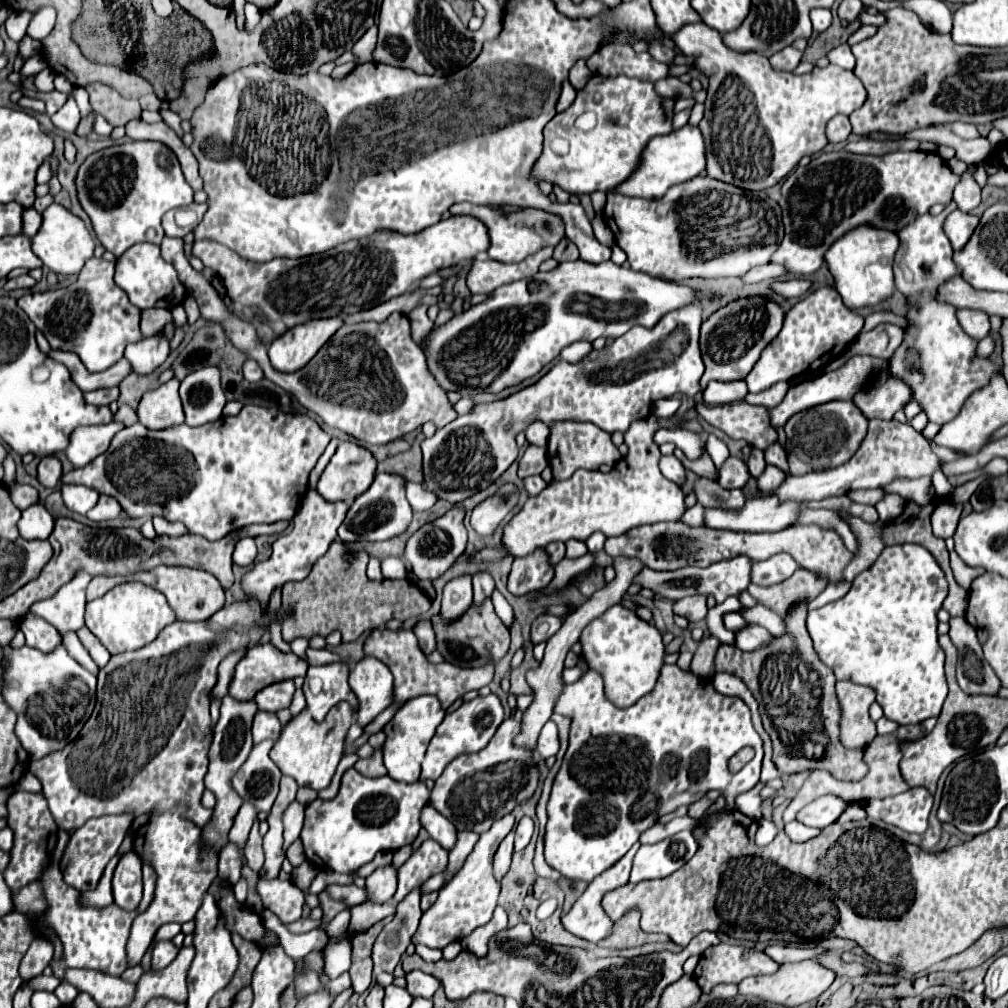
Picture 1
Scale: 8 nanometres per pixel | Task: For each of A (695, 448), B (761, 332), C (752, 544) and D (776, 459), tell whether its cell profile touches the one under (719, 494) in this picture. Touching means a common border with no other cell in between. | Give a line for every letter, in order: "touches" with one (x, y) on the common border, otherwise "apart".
A: apart
B: apart
C: apart
D: apart

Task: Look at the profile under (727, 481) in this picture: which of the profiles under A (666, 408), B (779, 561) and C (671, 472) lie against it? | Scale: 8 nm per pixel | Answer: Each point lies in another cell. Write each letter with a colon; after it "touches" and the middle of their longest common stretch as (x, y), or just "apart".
A: apart
B: apart
C: apart

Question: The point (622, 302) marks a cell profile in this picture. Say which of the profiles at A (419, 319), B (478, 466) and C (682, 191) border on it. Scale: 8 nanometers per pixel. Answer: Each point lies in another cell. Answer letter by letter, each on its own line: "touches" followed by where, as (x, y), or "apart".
A: touches (427, 335)
B: touches (658, 321)
C: touches (652, 275)

